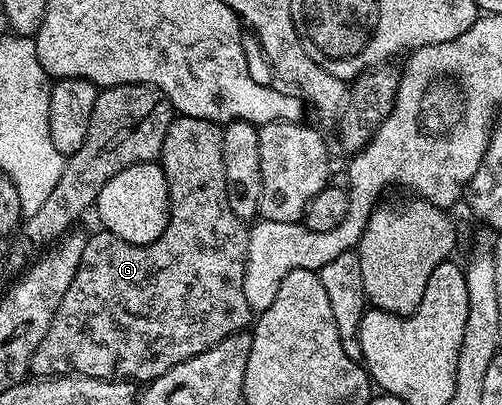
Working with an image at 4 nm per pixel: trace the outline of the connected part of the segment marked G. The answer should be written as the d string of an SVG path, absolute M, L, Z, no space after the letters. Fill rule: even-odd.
M177 114L172 120L170 129L166 129L166 141L162 141L162 149L158 156L160 168L164 171L166 177L166 185L168 186L168 224L162 233L162 237L158 237L152 243L146 245L134 245L130 241L122 241L122 237L114 237L114 233L103 229L97 230L97 235L89 234L86 238L86 249L82 249L82 261L78 265L78 273L74 273L74 281L70 281L70 289L66 289L66 297L62 297L62 305L58 305L58 309L54 313L54 321L50 321L50 329L46 329L46 337L42 337L42 345L38 345L38 349L32 358L31 374L36 377L59 377L65 374L66 368L69 372L85 375L86 377L94 377L95 379L110 379L117 374L116 366L120 363L119 378L125 381L151 381L162 377L162 373L166 373L166 369L170 369L174 365L178 365L182 361L186 361L190 357L194 357L198 353L202 353L206 349L210 349L214 345L221 343L226 337L236 334L238 331L245 330L253 322L254 312L252 307L246 301L246 293L244 292L244 274L246 273L246 257L248 256L248 233L249 228L246 226L245 220L239 219L234 213L234 209L230 209L230 201L226 193L226 169L224 168L224 158L222 157L222 137L224 132L221 124L212 123L209 119L199 119L198 117L190 117L189 115Z

